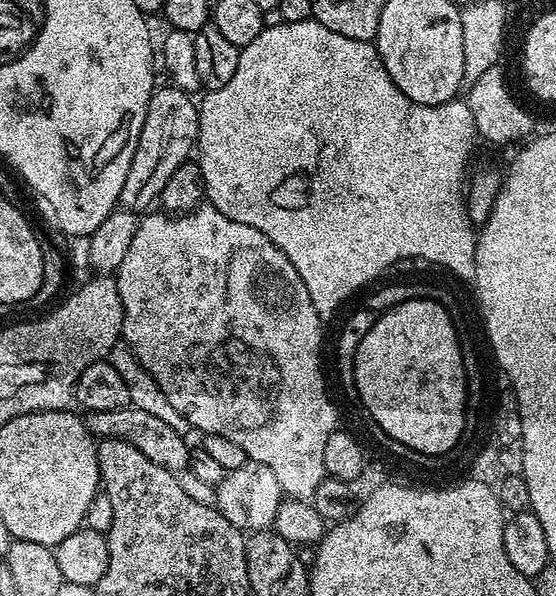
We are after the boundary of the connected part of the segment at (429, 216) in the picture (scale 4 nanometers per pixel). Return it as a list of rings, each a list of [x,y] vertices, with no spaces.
[[[314,18],[305,22],[283,22],[279,26],[263,27],[261,34],[257,34],[257,38],[253,38],[253,42],[249,42],[249,46],[239,49],[237,74],[233,74],[233,78],[229,78],[229,82],[225,82],[225,86],[221,86],[221,90],[207,92],[204,97],[204,100],[200,99],[198,101],[199,138],[197,141],[197,163],[203,175],[203,191],[206,199],[217,210],[221,210],[221,214],[225,214],[225,218],[233,218],[233,222],[245,222],[245,226],[253,226],[253,230],[261,230],[261,234],[265,234],[287,255],[289,262],[293,262],[293,266],[297,266],[297,274],[301,274],[301,282],[305,282],[305,290],[309,290],[309,298],[313,298],[313,306],[319,311],[320,316],[340,311],[346,305],[343,303],[358,288],[363,288],[370,280],[377,279],[386,268],[393,267],[398,260],[428,260],[431,264],[440,264],[441,267],[448,268],[453,275],[460,276],[463,280],[470,281],[474,277],[477,228],[476,225],[471,223],[469,214],[466,212],[465,178],[463,180],[463,175],[467,172],[467,163],[471,160],[471,151],[475,148],[475,142],[477,143],[480,137],[477,123],[473,120],[473,113],[466,99],[456,98],[444,104],[418,104],[413,102],[395,85],[393,78],[389,78],[389,70],[385,70],[385,62],[381,62],[379,52],[375,49],[372,41],[345,38],[345,34],[337,34],[337,30],[329,30],[329,26],[325,26],[320,20]]]

